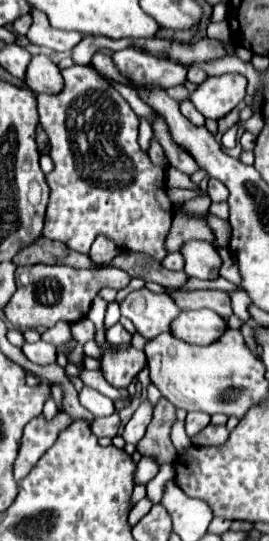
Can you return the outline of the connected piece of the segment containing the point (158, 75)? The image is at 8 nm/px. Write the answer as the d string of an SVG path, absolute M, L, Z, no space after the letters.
M120 50L112 54L114 64L118 70L134 80L134 82L152 82L160 88L170 88L186 82L186 68L180 64L174 64L170 60L158 60L152 56L146 56L138 50Z

